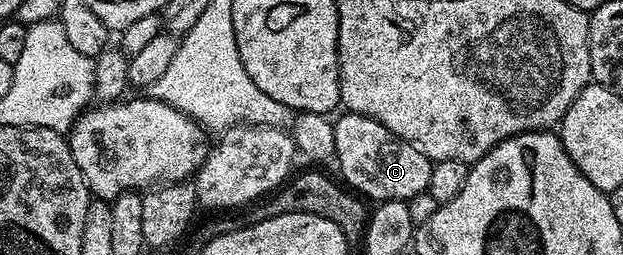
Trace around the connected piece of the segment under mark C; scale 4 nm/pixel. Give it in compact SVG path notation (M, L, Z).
M344 113L340 120L336 119L333 122L333 131L336 150L334 163L340 166L339 178L353 192L369 200L372 198L372 201L385 199L407 201L410 197L428 190L433 160L418 153L414 145L402 141L394 132L382 126L378 120L365 115Z

